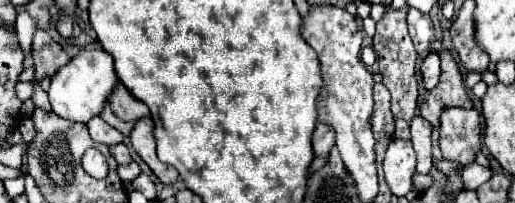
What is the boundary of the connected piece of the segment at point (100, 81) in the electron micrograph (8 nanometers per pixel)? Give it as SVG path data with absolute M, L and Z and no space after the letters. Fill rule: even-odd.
M83 49L77 57L73 57L65 67L61 67L55 77L51 79L51 89L49 89L49 101L53 105L53 111L73 123L85 123L91 117L101 115L105 103L109 101L111 93L115 91L119 79L115 73L113 57L105 53L103 49Z

